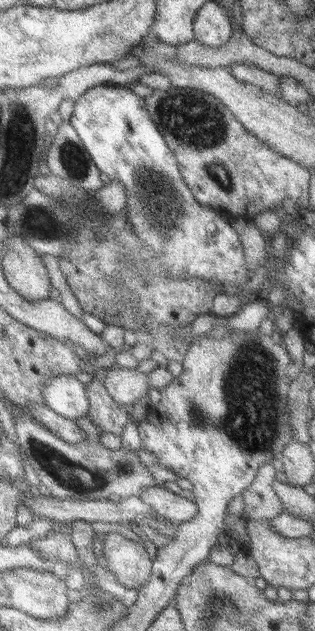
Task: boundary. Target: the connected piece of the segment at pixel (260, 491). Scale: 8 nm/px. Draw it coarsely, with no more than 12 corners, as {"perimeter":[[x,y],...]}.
{"perimeter":[[270,461],[243,492],[247,520],[269,519],[282,511],[271,489]]}

